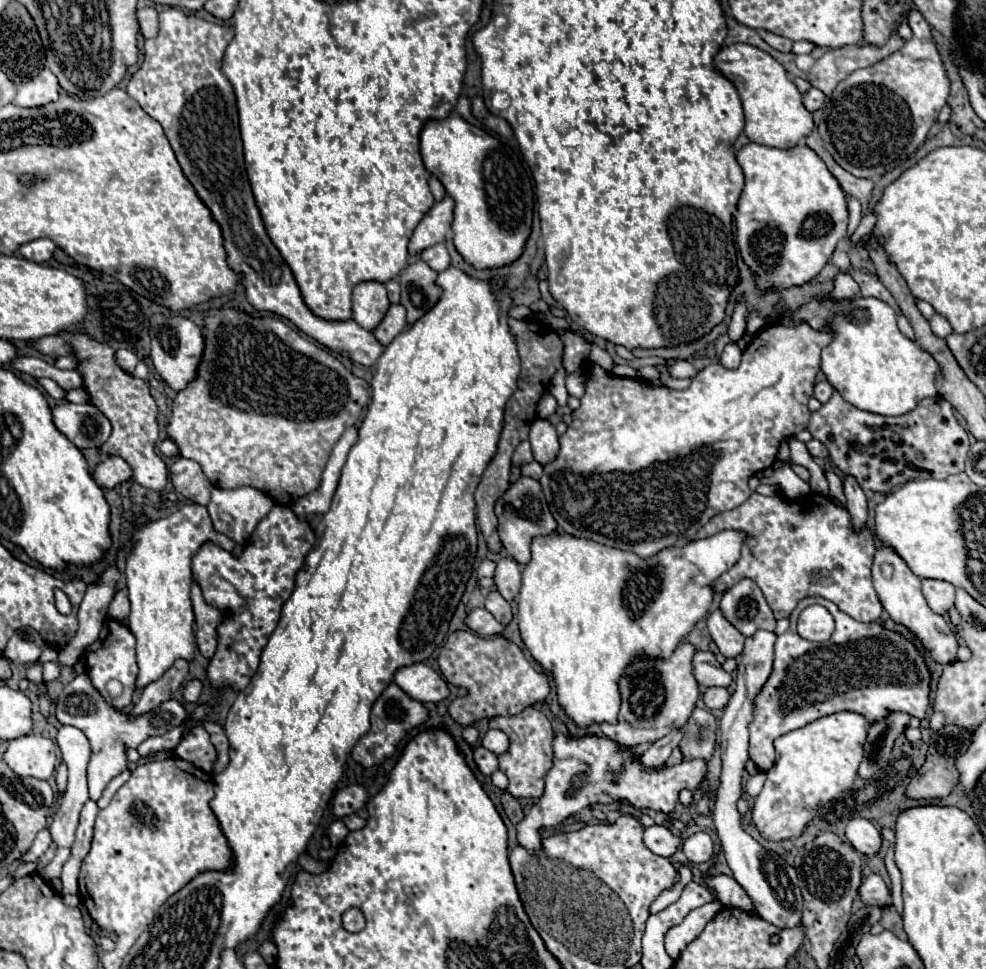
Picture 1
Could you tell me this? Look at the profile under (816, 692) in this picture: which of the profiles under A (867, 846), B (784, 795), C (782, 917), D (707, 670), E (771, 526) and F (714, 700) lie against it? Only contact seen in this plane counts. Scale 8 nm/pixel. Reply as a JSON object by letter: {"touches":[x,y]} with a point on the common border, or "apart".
{"A":"apart","B":{"touches":[810,722]},"C":{"touches":[757,694]},"D":"apart","E":{"touches":[838,608]},"F":"apart"}

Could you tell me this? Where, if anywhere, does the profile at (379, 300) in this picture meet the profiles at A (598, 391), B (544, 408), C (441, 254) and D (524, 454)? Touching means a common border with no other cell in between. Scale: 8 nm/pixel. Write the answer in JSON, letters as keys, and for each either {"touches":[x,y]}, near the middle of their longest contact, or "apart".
{"A":"apart","B":"apart","C":"apart","D":"apart"}

